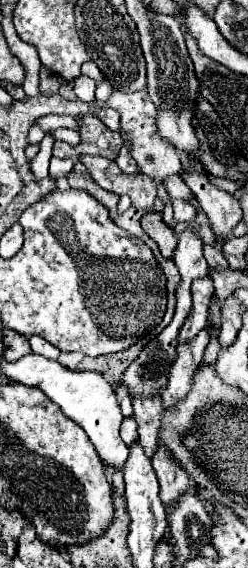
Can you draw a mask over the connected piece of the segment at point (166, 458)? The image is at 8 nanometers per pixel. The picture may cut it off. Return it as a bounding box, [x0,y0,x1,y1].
[152,443,192,505]

